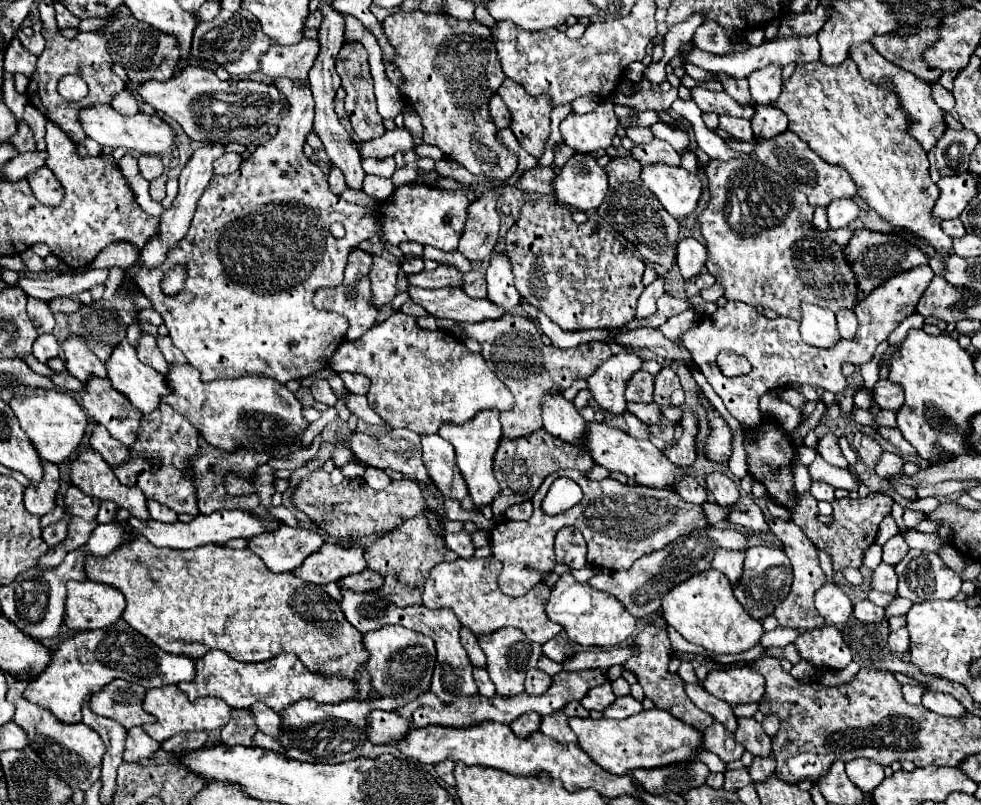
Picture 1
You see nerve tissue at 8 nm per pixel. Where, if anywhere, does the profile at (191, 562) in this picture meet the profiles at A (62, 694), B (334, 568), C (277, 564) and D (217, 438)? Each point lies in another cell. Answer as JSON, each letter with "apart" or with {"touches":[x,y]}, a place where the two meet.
{"A":{"touches":[154,643]},"B":{"touches":[305,580]},"C":{"touches":[265,563]},"D":"apart"}

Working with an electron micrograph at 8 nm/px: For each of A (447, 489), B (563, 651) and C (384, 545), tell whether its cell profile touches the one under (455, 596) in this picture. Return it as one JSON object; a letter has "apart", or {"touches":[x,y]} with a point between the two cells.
{"A":"apart","B":{"touches":[550,639]},"C":{"touches":[426,579]}}

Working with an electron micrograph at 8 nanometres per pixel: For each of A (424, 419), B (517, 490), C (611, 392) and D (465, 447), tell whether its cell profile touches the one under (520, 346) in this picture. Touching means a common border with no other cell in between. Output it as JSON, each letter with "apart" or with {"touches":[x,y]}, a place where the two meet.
{"A":{"touches":[501,382]},"B":{"touches":[523,435]},"C":{"touches":[598,366]},"D":{"touches":[501,424]}}

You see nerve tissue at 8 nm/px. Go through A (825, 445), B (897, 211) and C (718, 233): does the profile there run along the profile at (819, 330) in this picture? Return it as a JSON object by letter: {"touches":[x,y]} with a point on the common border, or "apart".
{"A":"apart","B":"apart","C":{"touches":[814,304]}}

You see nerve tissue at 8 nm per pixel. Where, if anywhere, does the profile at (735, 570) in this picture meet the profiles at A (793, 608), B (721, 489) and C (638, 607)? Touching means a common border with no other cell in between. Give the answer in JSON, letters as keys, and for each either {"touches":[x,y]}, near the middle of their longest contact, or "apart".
{"A":"apart","B":"apart","C":{"touches":[724,549]}}

